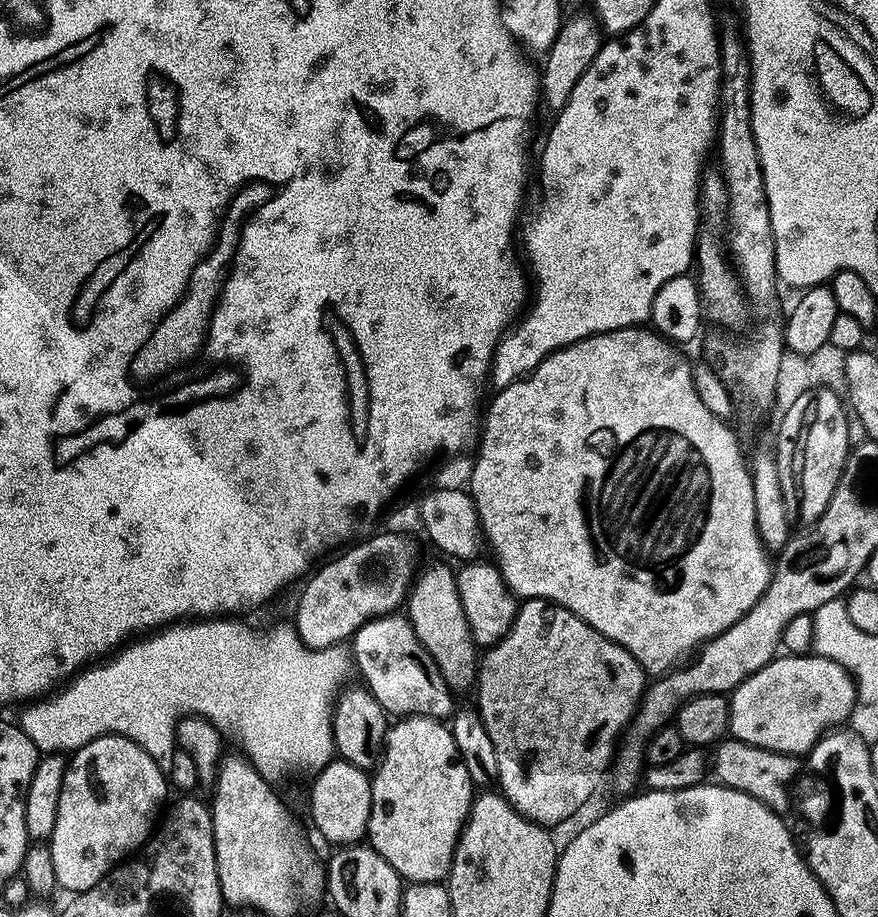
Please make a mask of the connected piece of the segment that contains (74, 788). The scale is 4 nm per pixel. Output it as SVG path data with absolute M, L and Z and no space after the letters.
M103 736L76 749L64 769L62 794L58 798L58 822L54 822L50 841L57 885L63 891L65 888L68 894L85 892L90 886L98 886L104 875L117 864L139 853L157 827L167 792L170 792L170 784L165 769L130 738Z

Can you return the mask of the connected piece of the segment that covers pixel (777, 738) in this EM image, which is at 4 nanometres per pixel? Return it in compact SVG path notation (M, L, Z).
M784 654L733 689L729 731L747 744L802 756L825 732L843 725L857 700L855 679L840 663L817 654Z

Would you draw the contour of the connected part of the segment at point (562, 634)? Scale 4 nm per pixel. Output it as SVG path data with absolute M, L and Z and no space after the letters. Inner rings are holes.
M525 599L517 609L510 630L499 642L491 645L485 652L488 653L485 656L483 653L478 664L478 692L480 688L478 711L486 726L486 731L490 733L490 742L494 742L494 754L498 754L499 791L508 799L510 806L514 806L514 810L518 810L518 814L522 814L527 820L545 826L560 824L563 820L570 819L599 790L603 780L605 783L614 763L614 757L618 752L618 741L628 725L631 724L646 691L644 667L622 646L618 646L610 638L598 634L598 630L591 628L585 620L578 618L560 604L553 604L551 600Z

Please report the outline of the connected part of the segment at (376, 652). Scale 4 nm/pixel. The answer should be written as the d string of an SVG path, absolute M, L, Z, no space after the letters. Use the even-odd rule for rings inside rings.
M389 614L379 616L376 620L367 620L350 641L350 651L354 657L354 668L366 685L369 692L378 698L384 711L392 718L405 716L429 716L435 720L447 721L454 711L454 693L448 687L446 678L442 678L442 670L438 670L438 662L430 658L426 646L418 642L412 629L412 623L404 614Z

